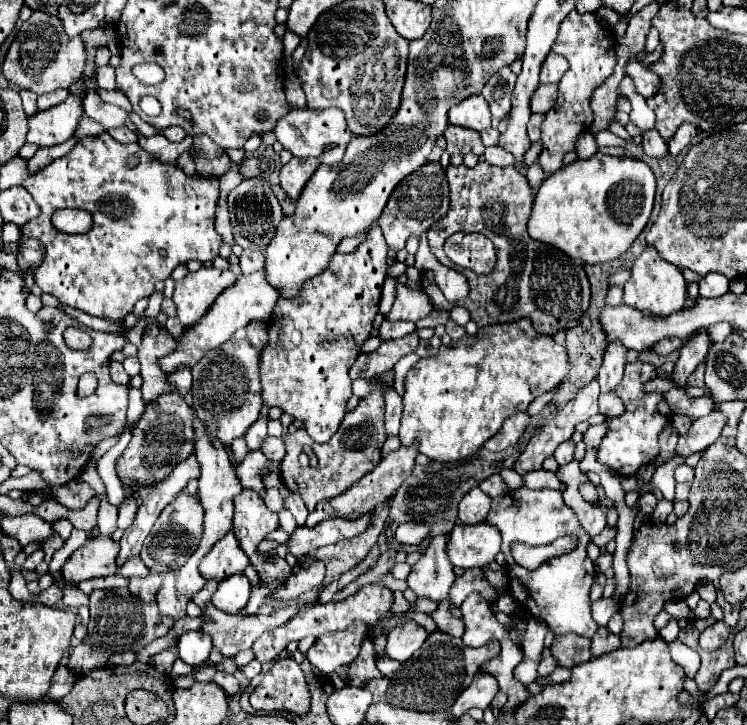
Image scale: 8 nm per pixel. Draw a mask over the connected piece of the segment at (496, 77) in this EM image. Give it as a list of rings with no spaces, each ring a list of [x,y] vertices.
[[[501,68],[485,84],[481,94],[489,102],[493,118],[503,118],[509,114],[513,86],[515,86],[515,74],[511,72],[511,68]]]

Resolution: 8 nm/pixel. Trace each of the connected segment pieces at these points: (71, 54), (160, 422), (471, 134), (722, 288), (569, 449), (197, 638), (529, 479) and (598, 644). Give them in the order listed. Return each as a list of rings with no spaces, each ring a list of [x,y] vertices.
[[[35,10],[31,18],[21,24],[21,30],[7,52],[7,58],[3,62],[3,76],[9,80],[9,84],[21,90],[45,94],[57,88],[71,88],[71,84],[81,78],[83,66],[85,42],[81,40],[81,36],[69,38],[63,30],[63,22],[59,16]]]
[[[177,392],[163,394],[151,404],[139,418],[133,438],[117,462],[117,474],[125,486],[149,486],[159,480],[159,476],[167,476],[173,464],[193,454],[193,426],[191,426],[191,408]]]
[[[447,126],[445,130],[445,140],[447,140],[447,152],[453,154],[467,154],[473,152],[477,156],[483,154],[485,146],[481,142],[479,132],[471,130],[471,128],[461,128],[461,126]]]
[[[711,272],[711,274],[703,276],[703,280],[699,282],[701,298],[719,298],[727,292],[729,292],[729,280],[719,272]]]
[[[565,440],[563,444],[557,446],[557,450],[555,450],[555,460],[557,460],[559,464],[569,464],[569,462],[573,460],[573,450],[575,450],[573,440]]]
[[[195,630],[195,632],[185,632],[179,638],[179,646],[177,648],[179,648],[179,656],[187,664],[199,666],[209,658],[209,652],[211,652],[213,644],[211,644],[211,636],[207,636],[201,630]]]
[[[537,470],[537,472],[529,472],[527,476],[523,476],[523,486],[525,488],[555,488],[555,490],[559,490],[561,482],[555,476],[555,472]]]
[[[597,630],[595,636],[591,638],[591,652],[593,656],[601,656],[601,654],[607,654],[611,650],[617,650],[621,648],[621,640],[619,636],[607,632],[607,630]]]

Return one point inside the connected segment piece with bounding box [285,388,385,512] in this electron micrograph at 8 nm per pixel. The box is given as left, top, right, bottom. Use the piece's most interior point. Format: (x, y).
(355, 450)

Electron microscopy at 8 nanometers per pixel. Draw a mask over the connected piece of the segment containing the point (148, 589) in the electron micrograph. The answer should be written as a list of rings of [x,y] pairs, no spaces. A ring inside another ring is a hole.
[[[157,572],[145,578],[129,578],[129,590],[133,596],[141,598],[143,602],[157,602],[157,590],[161,588],[161,576]]]

